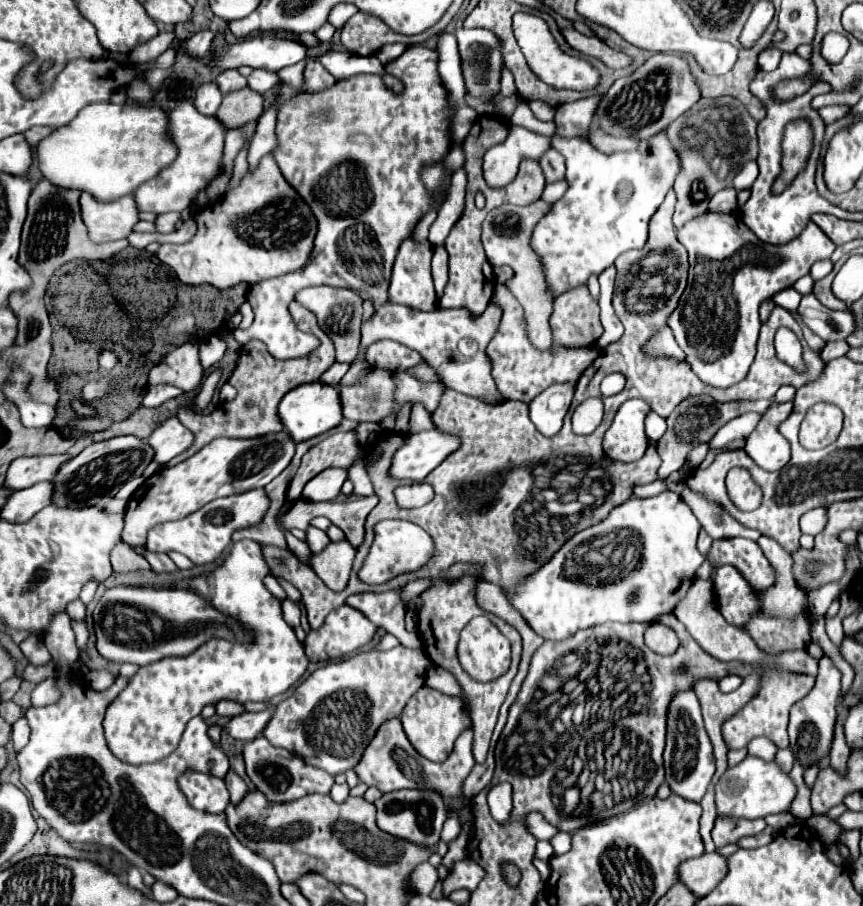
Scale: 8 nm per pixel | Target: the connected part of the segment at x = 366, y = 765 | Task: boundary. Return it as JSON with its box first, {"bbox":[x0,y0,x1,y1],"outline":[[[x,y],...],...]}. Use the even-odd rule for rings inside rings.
{"bbox":[355,718,475,796],"outline":[[[391,718],[377,728],[375,738],[365,748],[359,766],[355,766],[355,772],[361,778],[361,782],[365,782],[367,786],[375,786],[381,792],[393,792],[393,790],[401,790],[401,788],[437,788],[445,796],[459,796],[465,776],[471,772],[471,768],[475,764],[471,748],[473,748],[473,728],[467,728],[457,738],[449,760],[445,760],[441,764],[431,762],[431,760],[419,756],[417,750],[411,746],[411,742],[407,740],[407,736],[403,732],[401,720]]]}

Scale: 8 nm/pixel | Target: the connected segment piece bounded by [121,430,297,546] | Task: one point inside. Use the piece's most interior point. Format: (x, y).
(228, 466)

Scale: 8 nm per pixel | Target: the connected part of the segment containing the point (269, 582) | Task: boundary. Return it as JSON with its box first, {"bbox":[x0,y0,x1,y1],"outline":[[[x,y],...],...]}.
{"bbox":[263,574,287,602],"outline":[[[268,574],[263,580],[266,588],[279,599],[281,602],[287,598],[287,595],[282,588],[282,586],[278,583],[278,581],[270,574]]]}

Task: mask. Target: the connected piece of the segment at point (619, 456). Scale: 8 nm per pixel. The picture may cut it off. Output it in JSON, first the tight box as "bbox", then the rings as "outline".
{"bbox":[603,398,651,462],"outline":[[[631,398],[621,404],[617,418],[605,432],[603,450],[611,460],[635,462],[647,450],[645,418],[651,412],[645,400]]]}

